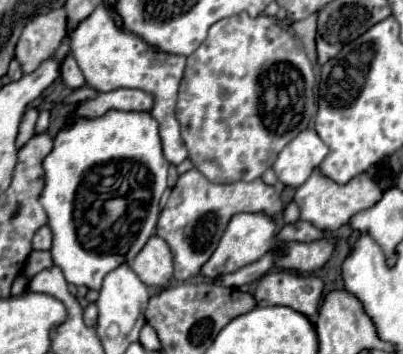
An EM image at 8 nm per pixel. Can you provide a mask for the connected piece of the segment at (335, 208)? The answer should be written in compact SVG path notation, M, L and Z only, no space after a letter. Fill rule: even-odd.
M318 169L310 175L310 179L304 185L300 185L296 189L296 195L294 195L294 201L300 209L300 219L308 221L320 229L328 229L328 231L336 231L338 227L346 225L356 213L370 209L380 199L382 199L382 189L366 173L356 175L346 185L338 185L338 183L332 183L332 179L320 175Z

